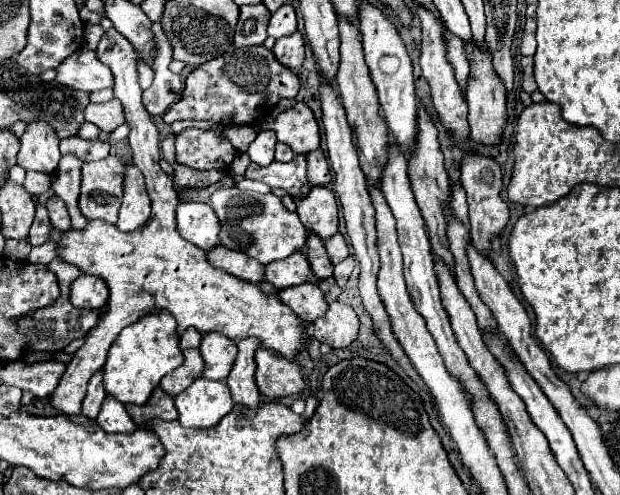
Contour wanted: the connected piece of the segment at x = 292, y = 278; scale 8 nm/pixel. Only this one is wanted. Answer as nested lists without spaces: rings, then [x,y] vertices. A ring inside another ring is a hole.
[[[293,252],[291,256],[269,262],[265,266],[265,280],[271,282],[277,290],[303,284],[303,282],[307,282],[309,274],[311,274],[309,262],[303,252]]]

